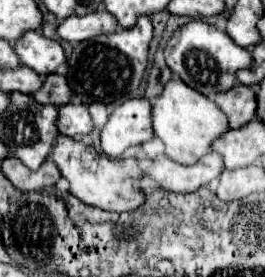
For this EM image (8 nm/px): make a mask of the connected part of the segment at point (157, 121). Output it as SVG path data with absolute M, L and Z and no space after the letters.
M174 76L166 84L162 96L158 96L152 104L154 134L164 142L166 156L178 164L196 164L204 154L210 152L212 142L222 138L228 130L226 114L204 94L192 90L182 80L178 80L178 76Z

